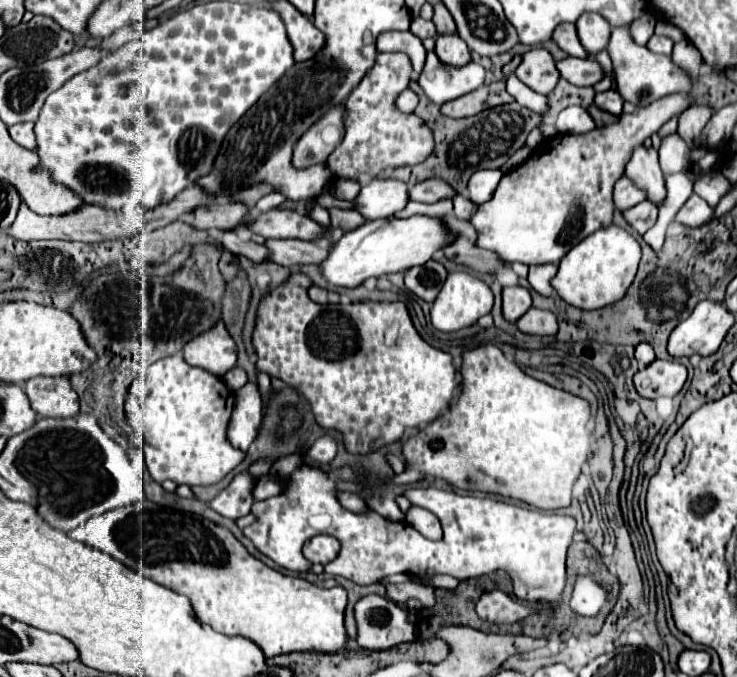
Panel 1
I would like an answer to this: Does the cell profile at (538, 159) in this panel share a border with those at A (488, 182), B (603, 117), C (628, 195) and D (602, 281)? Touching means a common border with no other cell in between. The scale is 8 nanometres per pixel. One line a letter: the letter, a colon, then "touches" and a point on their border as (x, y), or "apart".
A: touches (494, 192)
B: touches (608, 124)
C: touches (612, 192)
D: touches (581, 240)

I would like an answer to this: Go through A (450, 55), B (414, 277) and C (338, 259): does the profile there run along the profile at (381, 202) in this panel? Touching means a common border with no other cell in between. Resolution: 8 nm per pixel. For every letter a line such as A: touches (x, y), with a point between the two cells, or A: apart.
A: apart
B: apart
C: touches (379, 218)

